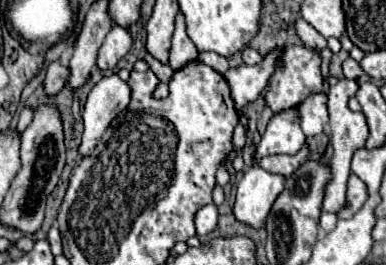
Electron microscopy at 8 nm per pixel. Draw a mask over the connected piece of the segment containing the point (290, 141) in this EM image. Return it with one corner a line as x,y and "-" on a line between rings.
287,109
281,113
275,113
269,121
259,145
253,153
253,165
259,163
259,159
273,155
273,153
297,153
303,143
305,135
299,127
299,111

